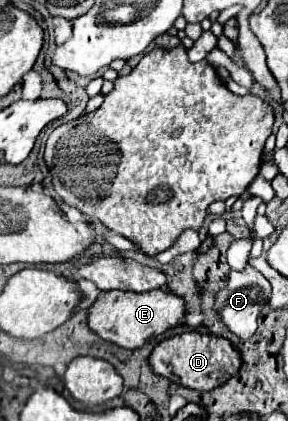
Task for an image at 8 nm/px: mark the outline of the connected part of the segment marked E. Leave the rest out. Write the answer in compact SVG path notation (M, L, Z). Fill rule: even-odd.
M110 290L100 292L94 304L88 308L88 328L96 332L102 340L114 342L120 348L142 348L154 336L164 334L174 328L176 322L184 316L184 300L174 296L168 290L150 290L150 292L124 292Z

